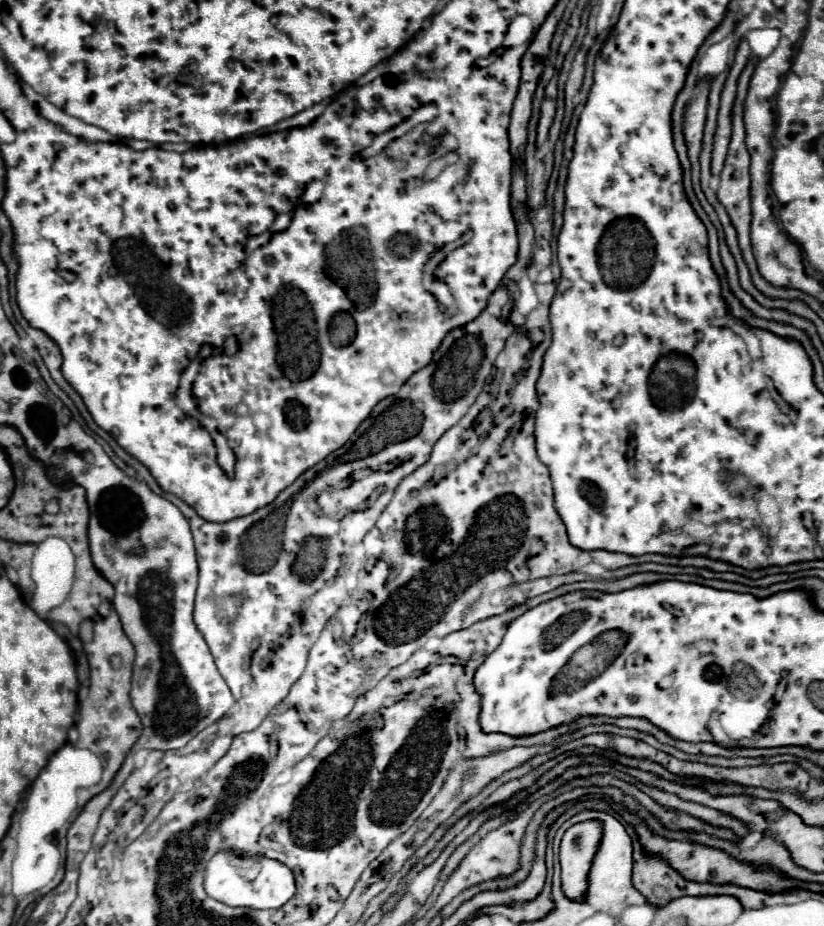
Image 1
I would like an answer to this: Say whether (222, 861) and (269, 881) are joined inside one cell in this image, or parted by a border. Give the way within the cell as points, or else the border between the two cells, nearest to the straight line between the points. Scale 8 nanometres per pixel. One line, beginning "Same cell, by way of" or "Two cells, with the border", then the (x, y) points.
Same cell, by way of (255, 899)

